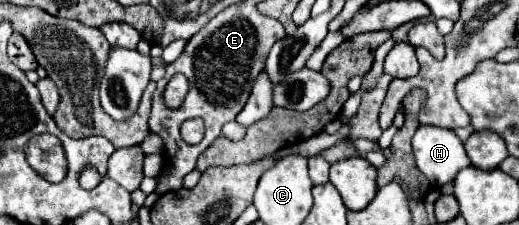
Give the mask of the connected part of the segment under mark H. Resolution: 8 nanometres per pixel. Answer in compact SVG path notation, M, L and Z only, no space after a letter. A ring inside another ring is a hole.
M437 126L417 128L413 136L413 156L415 166L437 188L451 182L461 168L467 168L471 164L457 134L453 130Z

